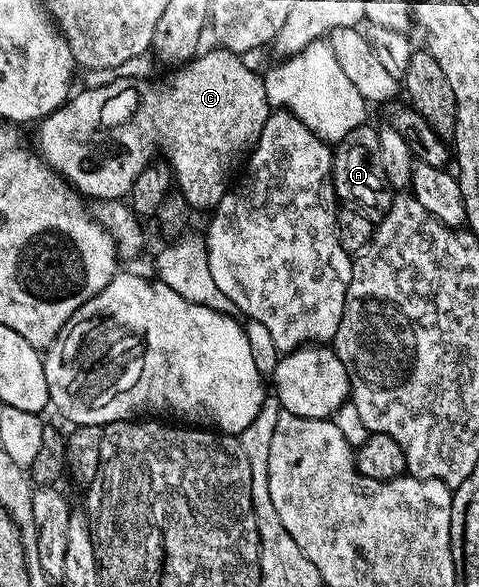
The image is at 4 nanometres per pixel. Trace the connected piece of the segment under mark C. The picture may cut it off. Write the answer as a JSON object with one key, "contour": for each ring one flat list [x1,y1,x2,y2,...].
{"contour":[[213,48,207,53,199,52,191,61,167,72,170,74,163,81,125,77,95,89,83,88,82,93,75,92,56,112,37,122,38,156,59,177,69,181,83,198,96,197,101,203,129,198,132,183,136,183,140,171,161,154,191,210,213,210,231,188,230,176,237,169,239,172,254,152,260,131,264,131,264,123,268,123,272,112,265,80,257,77,239,54]]}

